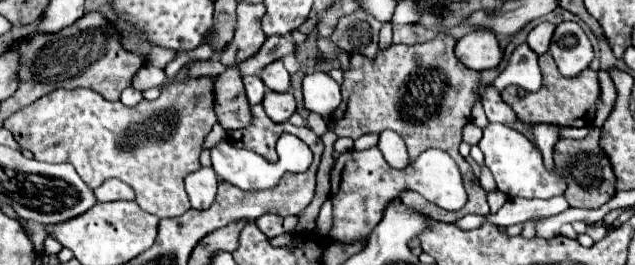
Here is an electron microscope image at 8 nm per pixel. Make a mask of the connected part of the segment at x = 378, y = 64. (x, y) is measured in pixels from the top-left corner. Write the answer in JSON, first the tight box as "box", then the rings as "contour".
{"box":[331,34,489,222],"contour":[[[439,34],[431,42],[415,46],[393,44],[379,50],[373,60],[355,54],[351,70],[345,72],[345,82],[341,86],[343,100],[331,116],[331,128],[337,132],[337,136],[349,136],[353,140],[363,134],[381,134],[387,128],[397,132],[407,144],[409,160],[415,160],[427,148],[445,150],[457,162],[469,194],[469,200],[461,210],[447,212],[429,204],[413,190],[401,192],[401,202],[439,222],[455,222],[465,214],[489,214],[485,190],[477,182],[471,166],[459,154],[461,128],[471,120],[471,106],[475,102],[475,94],[479,92],[479,74],[463,66],[455,58],[453,48],[455,38],[449,34]]]}

